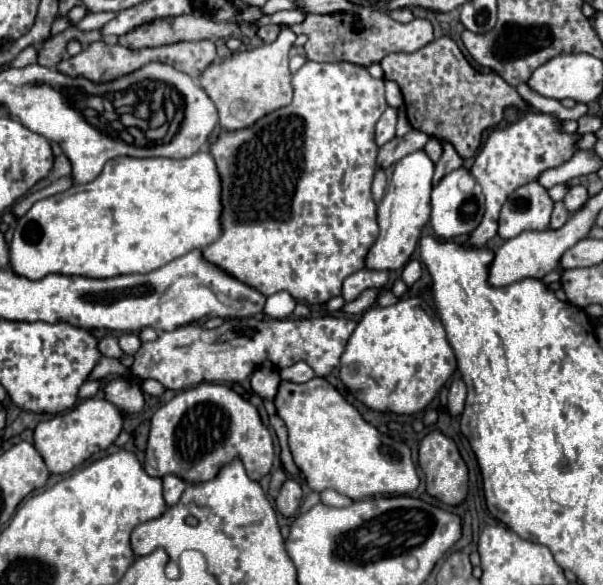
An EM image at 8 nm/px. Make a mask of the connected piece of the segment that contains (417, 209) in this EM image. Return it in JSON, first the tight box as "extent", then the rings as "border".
{"extent":[365,151,435,271],"border":[[[415,151],[407,157],[403,157],[393,171],[391,183],[387,187],[387,193],[383,201],[377,207],[377,223],[379,223],[379,237],[369,249],[365,257],[365,269],[371,271],[397,271],[407,265],[411,259],[421,231],[429,221],[429,195],[431,195],[431,177],[433,177],[435,165],[425,155],[425,151]]]}

